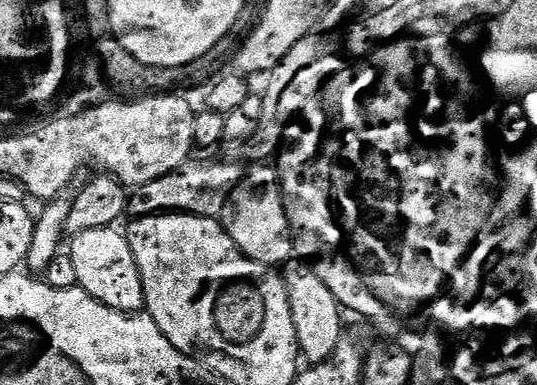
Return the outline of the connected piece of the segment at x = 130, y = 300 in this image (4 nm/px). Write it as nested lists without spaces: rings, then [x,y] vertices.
[[[98,228],[77,234],[71,239],[70,253],[78,272],[78,286],[112,310],[123,314],[138,314],[144,310],[142,280],[134,264],[128,239],[118,231],[116,228]]]

